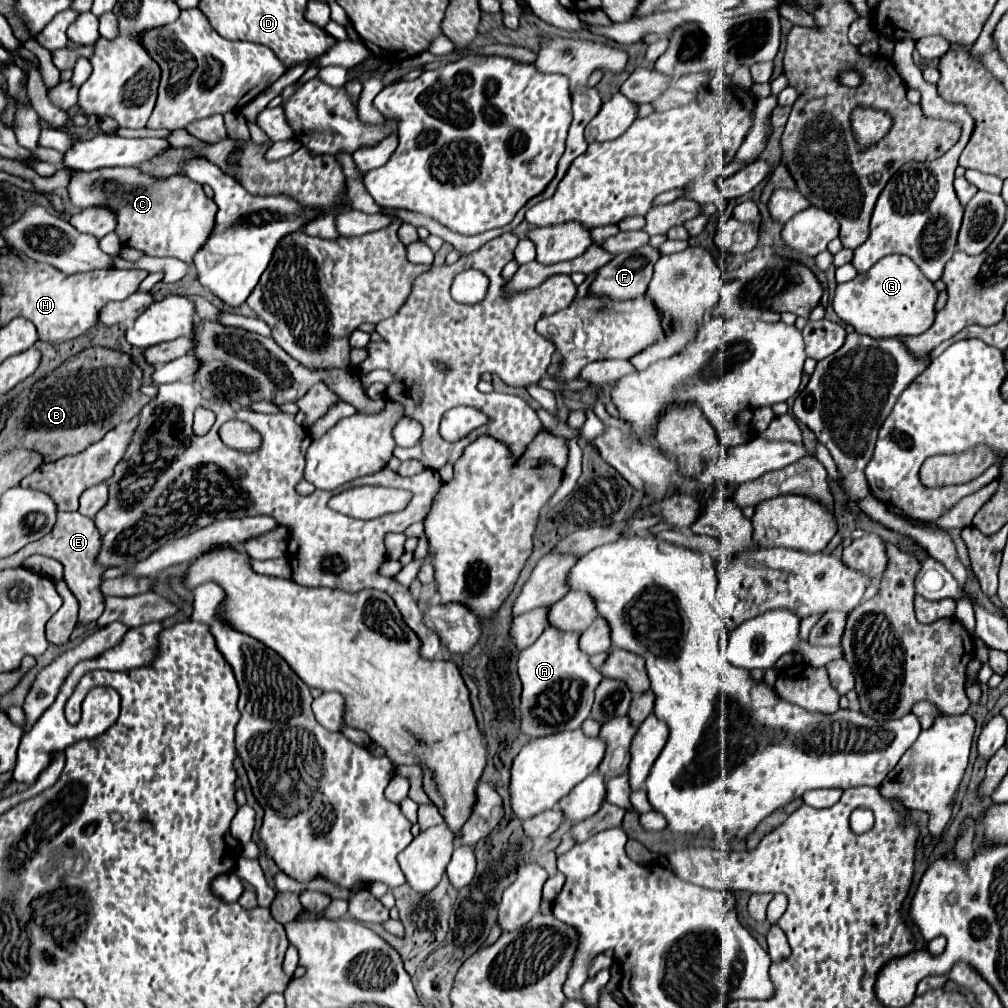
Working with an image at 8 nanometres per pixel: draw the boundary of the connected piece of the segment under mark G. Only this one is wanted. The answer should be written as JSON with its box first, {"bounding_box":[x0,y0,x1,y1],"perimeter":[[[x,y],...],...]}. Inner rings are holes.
{"bounding_box":[834,254,938,338],"perimeter":[[[892,254],[878,260],[870,270],[866,270],[866,274],[858,274],[854,280],[838,284],[836,296],[834,296],[834,312],[842,322],[854,326],[858,334],[866,334],[870,338],[920,336],[934,324],[936,298],[938,298],[938,290],[928,278],[924,278],[924,274],[920,274],[920,268],[910,258]]]}

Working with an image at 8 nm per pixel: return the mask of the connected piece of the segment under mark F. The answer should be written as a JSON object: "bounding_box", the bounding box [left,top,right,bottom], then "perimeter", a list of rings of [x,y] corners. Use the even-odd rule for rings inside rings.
{"bounding_box":[590,246,660,298],"perimeter":[[[640,246],[638,250],[614,256],[598,270],[590,294],[608,294],[610,298],[636,298],[644,294],[658,258],[660,252],[652,246]]]}

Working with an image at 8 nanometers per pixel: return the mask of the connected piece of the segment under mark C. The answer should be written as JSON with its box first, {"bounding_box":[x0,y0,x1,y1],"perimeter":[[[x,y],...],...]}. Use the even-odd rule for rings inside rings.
{"bounding_box":[68,168,216,262],"perimeter":[[[104,168],[94,172],[76,172],[72,176],[72,182],[68,186],[70,202],[78,208],[92,208],[92,206],[104,206],[110,210],[116,210],[117,226],[116,234],[120,236],[120,242],[128,248],[136,248],[148,256],[172,256],[182,262],[192,262],[194,254],[206,244],[208,236],[214,228],[216,218],[216,204],[210,200],[202,186],[192,182],[186,176],[172,176],[168,180],[156,182],[150,176],[140,174],[136,168]]]}

